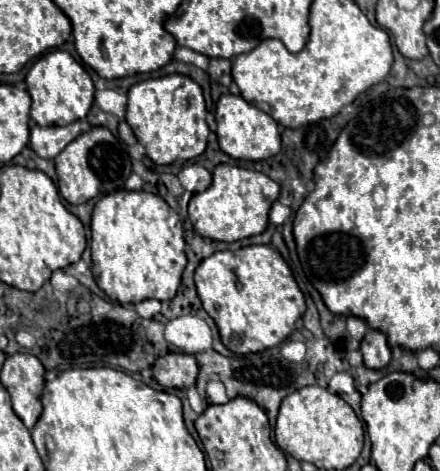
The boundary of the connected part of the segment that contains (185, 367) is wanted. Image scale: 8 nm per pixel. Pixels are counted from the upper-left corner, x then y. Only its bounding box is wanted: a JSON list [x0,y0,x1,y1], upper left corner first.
[152,354,198,388]

